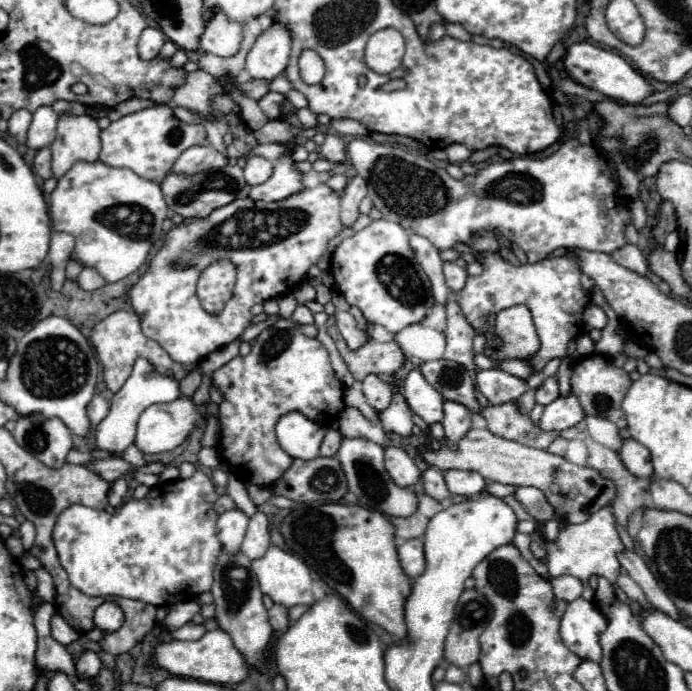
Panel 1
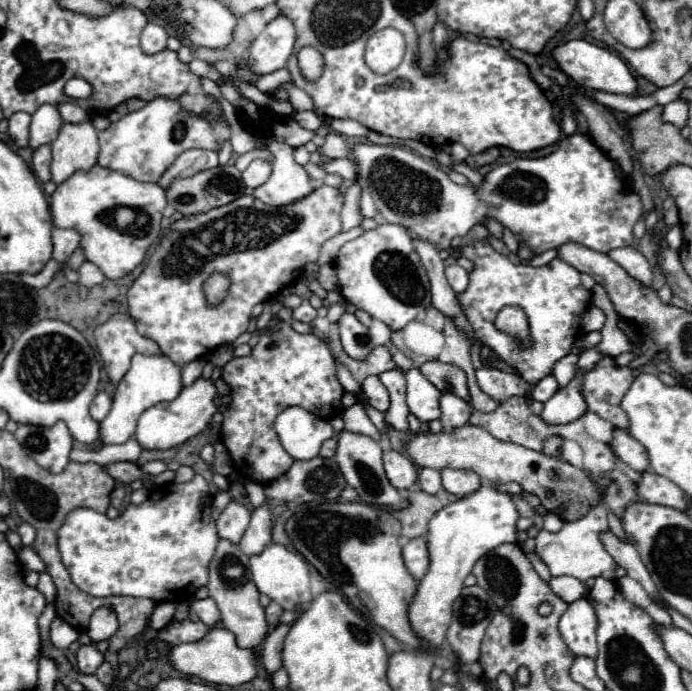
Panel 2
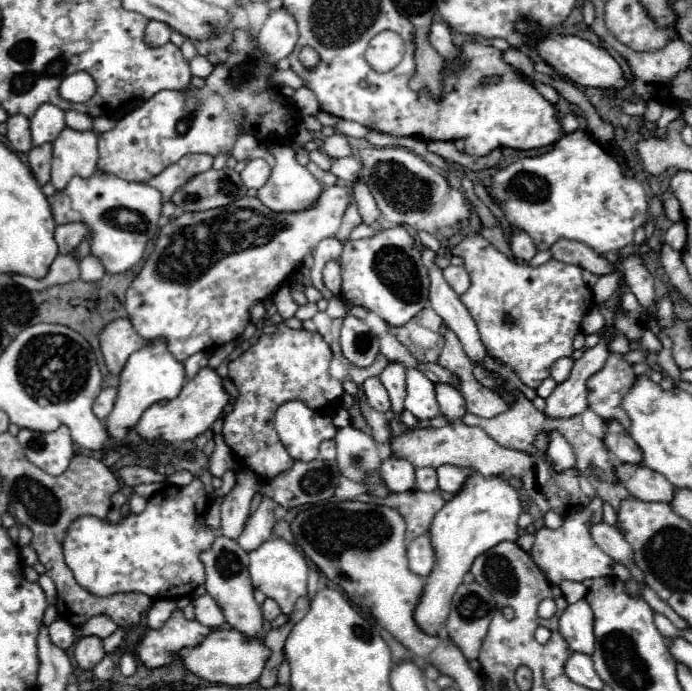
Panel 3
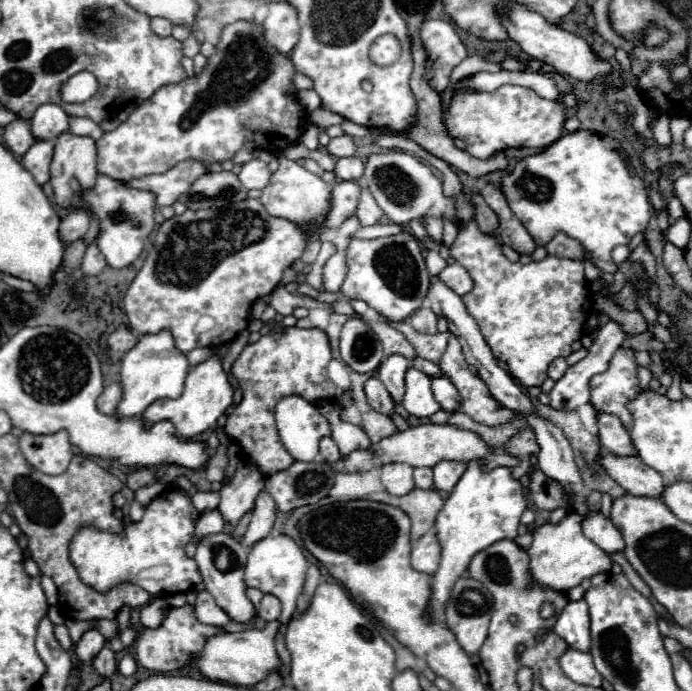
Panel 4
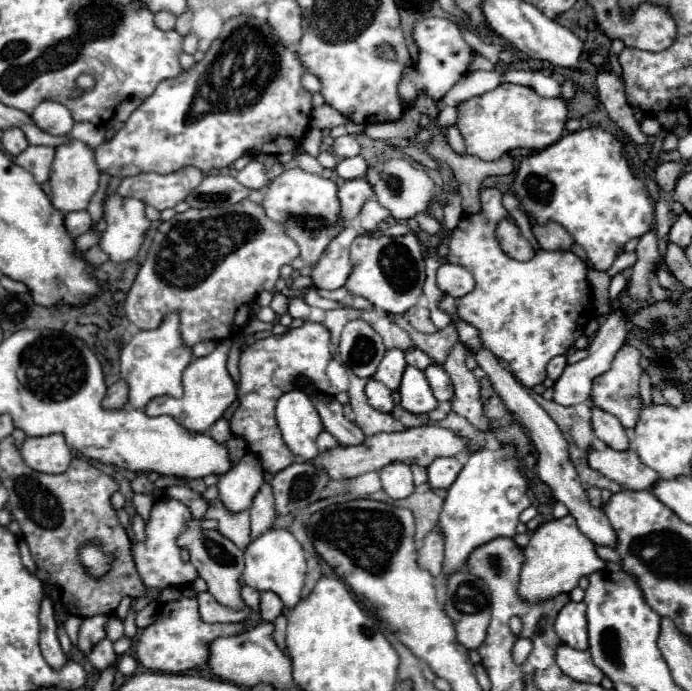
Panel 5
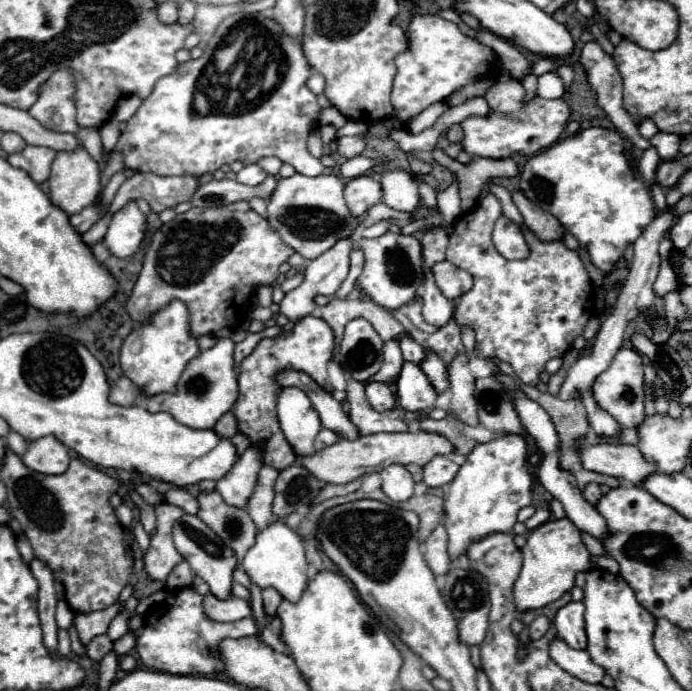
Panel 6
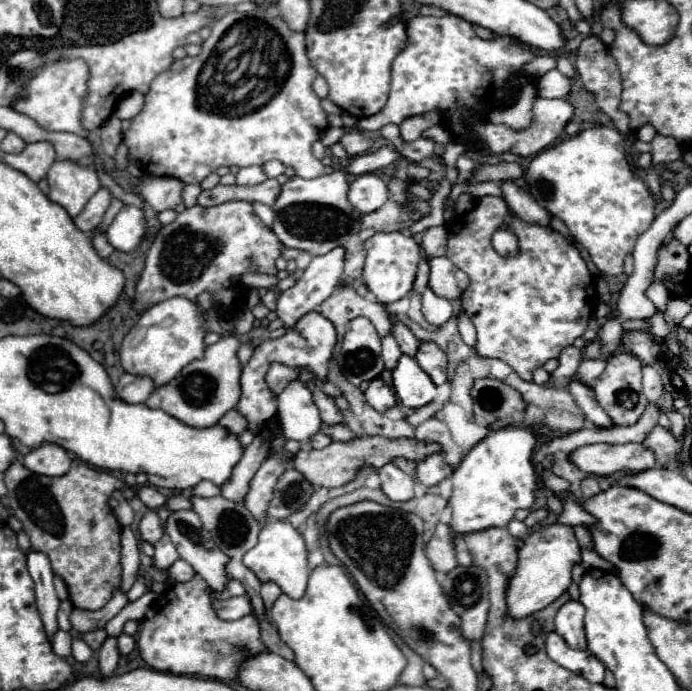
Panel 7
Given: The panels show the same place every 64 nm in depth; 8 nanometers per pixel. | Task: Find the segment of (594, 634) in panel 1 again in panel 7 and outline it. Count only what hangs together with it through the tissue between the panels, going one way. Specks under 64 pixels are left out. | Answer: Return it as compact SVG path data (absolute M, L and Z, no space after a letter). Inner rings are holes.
M576 600L566 602L554 620L556 632L568 642L570 648L586 648L586 636L584 636L584 606Z

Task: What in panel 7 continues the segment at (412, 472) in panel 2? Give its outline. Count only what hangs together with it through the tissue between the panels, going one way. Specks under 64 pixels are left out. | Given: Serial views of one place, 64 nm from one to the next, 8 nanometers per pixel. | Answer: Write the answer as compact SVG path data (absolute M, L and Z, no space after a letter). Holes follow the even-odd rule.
M386 464L384 468L380 468L380 478L382 478L382 492L390 500L406 502L414 498L414 478L404 474L394 464Z

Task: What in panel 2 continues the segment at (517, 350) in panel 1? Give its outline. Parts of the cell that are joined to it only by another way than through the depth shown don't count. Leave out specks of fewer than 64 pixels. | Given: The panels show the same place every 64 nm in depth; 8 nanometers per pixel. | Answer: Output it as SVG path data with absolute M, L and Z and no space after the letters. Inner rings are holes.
M502 308L496 318L496 326L510 336L522 338L524 346L528 346L528 322L526 314L520 308Z

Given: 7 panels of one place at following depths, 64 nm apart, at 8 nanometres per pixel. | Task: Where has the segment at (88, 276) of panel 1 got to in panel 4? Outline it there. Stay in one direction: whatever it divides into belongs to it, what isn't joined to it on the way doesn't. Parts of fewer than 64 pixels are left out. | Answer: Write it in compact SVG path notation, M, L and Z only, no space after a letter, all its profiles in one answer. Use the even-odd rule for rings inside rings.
M92 242L84 254L84 260L82 260L82 266L80 266L80 272L82 276L96 276L104 270L106 266L106 260L102 256L102 252L98 250L96 242Z

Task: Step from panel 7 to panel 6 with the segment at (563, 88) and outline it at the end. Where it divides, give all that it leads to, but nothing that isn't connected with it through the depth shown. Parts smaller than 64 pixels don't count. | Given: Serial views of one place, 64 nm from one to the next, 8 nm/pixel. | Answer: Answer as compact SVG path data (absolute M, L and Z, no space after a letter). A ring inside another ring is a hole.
M556 72L542 74L538 78L538 86L540 86L538 92L542 98L562 98L564 96L564 82Z

